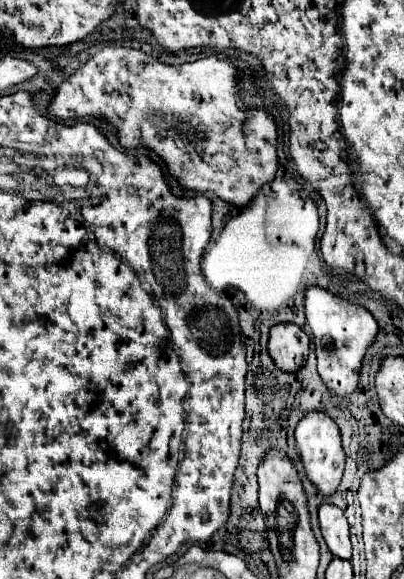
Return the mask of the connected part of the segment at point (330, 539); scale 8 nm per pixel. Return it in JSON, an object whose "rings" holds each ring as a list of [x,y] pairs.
{"rings":[[[320,505],[320,529],[324,535],[324,541],[332,555],[340,559],[352,557],[352,545],[350,545],[350,525],[346,521],[346,515],[336,505]]]}

